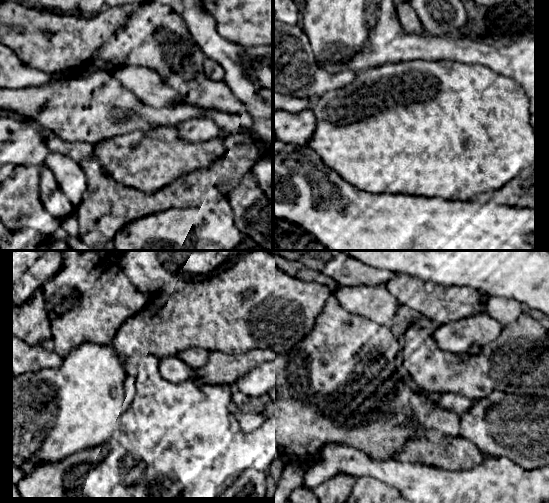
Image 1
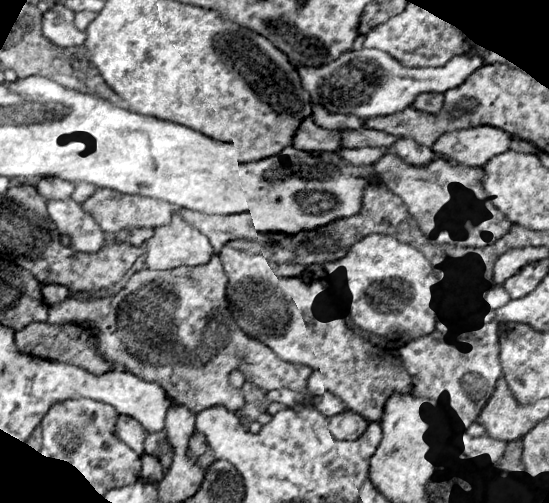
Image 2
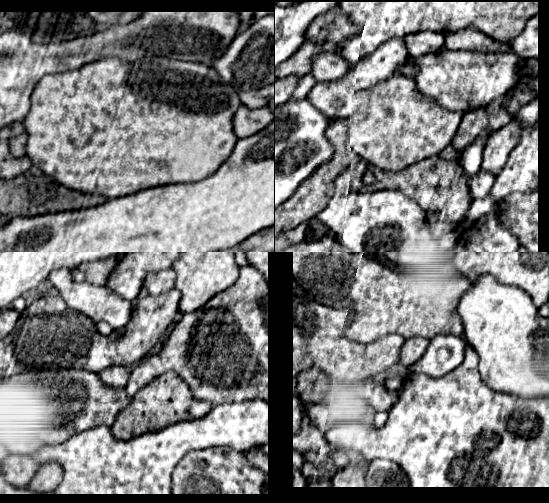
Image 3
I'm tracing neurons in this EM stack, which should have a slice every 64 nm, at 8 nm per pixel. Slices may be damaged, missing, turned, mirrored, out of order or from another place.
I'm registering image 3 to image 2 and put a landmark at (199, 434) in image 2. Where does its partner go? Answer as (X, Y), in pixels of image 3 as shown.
(335, 449)

